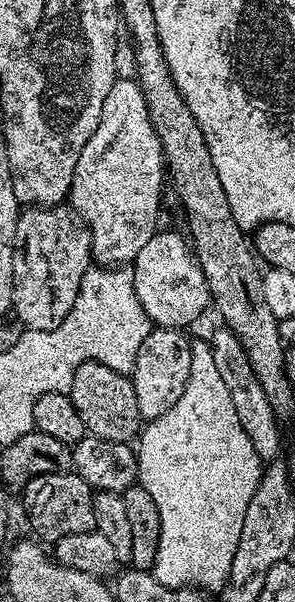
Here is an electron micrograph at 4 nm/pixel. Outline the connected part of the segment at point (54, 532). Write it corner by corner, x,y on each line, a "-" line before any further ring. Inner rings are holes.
75,472
35,476
25,485
23,491
25,510
29,513
29,526
45,544
58,542
63,536
72,536
74,532
96,530
94,495
93,487

